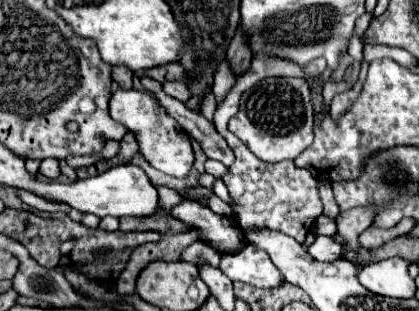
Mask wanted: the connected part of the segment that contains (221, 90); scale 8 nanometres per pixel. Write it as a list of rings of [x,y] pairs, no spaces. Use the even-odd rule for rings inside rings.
[[[224,60],[222,66],[220,66],[220,70],[216,70],[216,74],[214,74],[212,94],[216,96],[216,104],[220,104],[220,102],[226,100],[226,96],[228,96],[226,88],[234,88],[234,82],[236,82],[236,78],[230,74],[230,68],[228,68],[228,64]]]

